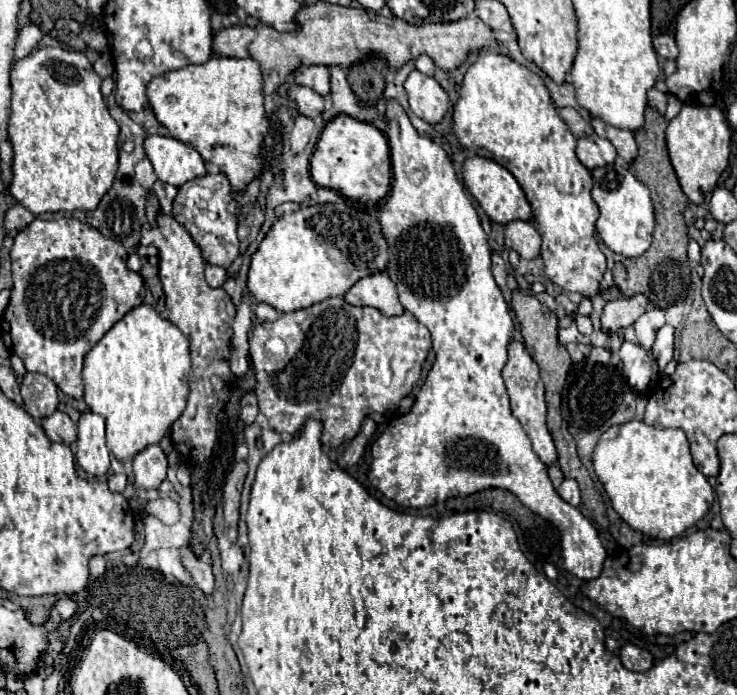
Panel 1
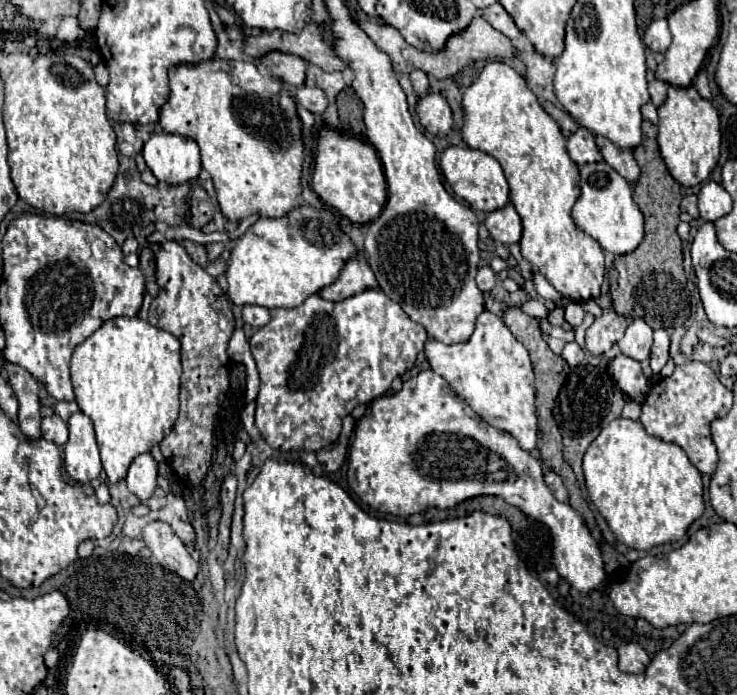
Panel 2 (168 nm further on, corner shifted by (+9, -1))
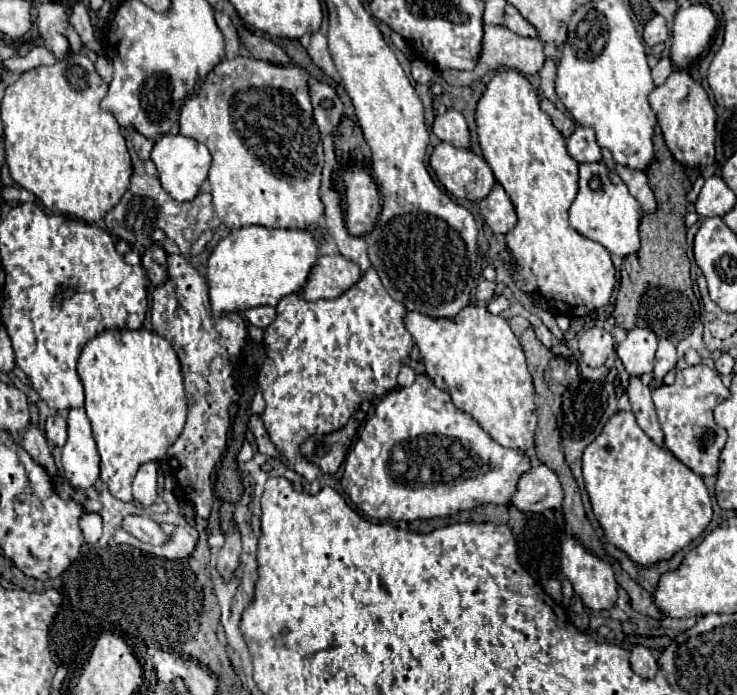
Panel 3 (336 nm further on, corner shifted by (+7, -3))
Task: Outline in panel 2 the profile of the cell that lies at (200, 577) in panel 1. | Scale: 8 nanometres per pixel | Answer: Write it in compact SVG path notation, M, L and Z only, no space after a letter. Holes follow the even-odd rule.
M151 522L143 530L143 538L145 538L147 548L153 552L155 560L165 570L175 572L185 582L193 582L195 580L195 576L199 572L199 564L191 558L189 550L179 540L179 536L171 530L169 524L165 524L165 522Z

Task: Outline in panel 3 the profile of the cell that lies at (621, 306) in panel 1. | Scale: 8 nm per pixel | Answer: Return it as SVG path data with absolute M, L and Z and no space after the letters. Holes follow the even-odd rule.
M589 328L579 338L579 352L587 366L601 366L609 354L615 352L613 336L603 328Z

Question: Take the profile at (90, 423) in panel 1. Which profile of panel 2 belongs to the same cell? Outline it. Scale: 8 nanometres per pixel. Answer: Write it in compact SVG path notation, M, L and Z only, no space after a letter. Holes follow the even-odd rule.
M83 412L69 418L69 440L65 444L65 468L69 476L81 484L95 480L101 474L101 460L95 442L93 422Z

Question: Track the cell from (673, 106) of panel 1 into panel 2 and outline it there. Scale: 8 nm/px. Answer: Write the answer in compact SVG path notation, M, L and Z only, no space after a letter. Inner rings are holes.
M653 80L653 82L649 82L649 94L651 94L651 102L659 108L659 106L663 106L663 102L665 102L665 98L667 98L667 84L665 82L661 82L661 80Z

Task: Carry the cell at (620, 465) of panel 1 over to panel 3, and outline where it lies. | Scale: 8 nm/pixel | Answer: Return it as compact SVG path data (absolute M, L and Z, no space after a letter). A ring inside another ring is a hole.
M619 410L585 448L583 480L605 538L643 568L673 558L703 534L713 516L703 478L659 448L639 428L633 412Z

